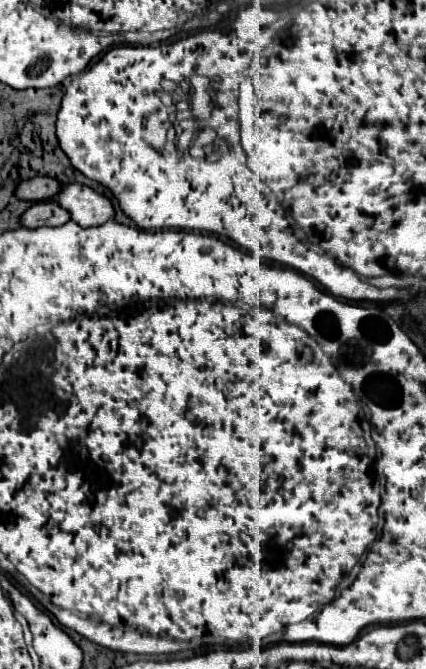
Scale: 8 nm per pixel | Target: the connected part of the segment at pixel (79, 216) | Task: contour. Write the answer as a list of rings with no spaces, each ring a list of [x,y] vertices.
[[[67,184],[59,194],[59,204],[71,212],[71,220],[75,220],[83,228],[101,226],[115,216],[115,208],[111,200],[89,186],[83,184]]]

